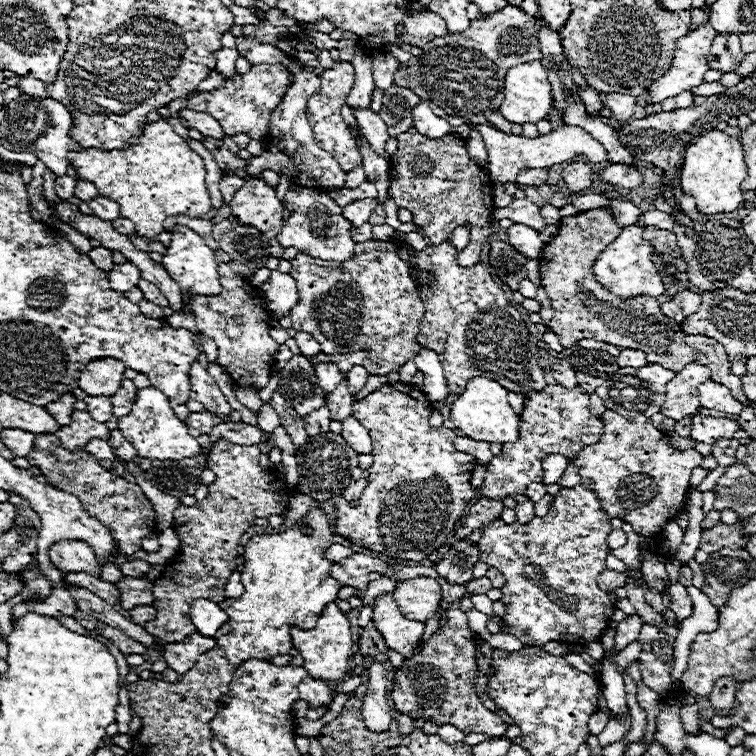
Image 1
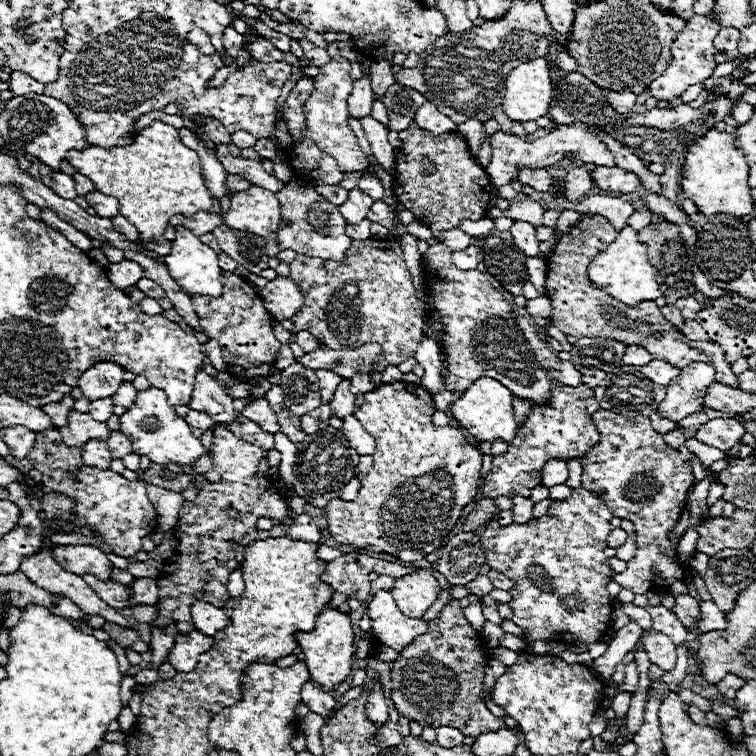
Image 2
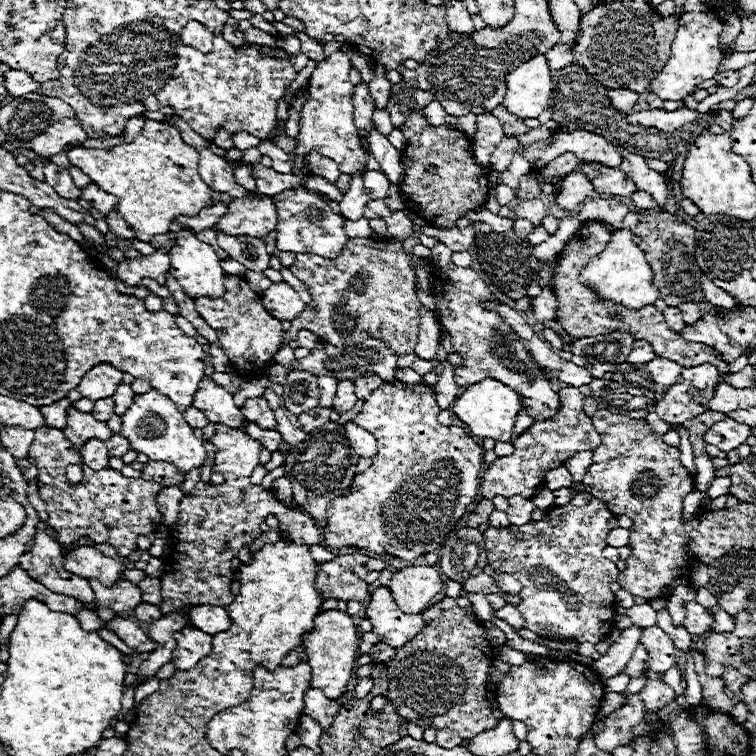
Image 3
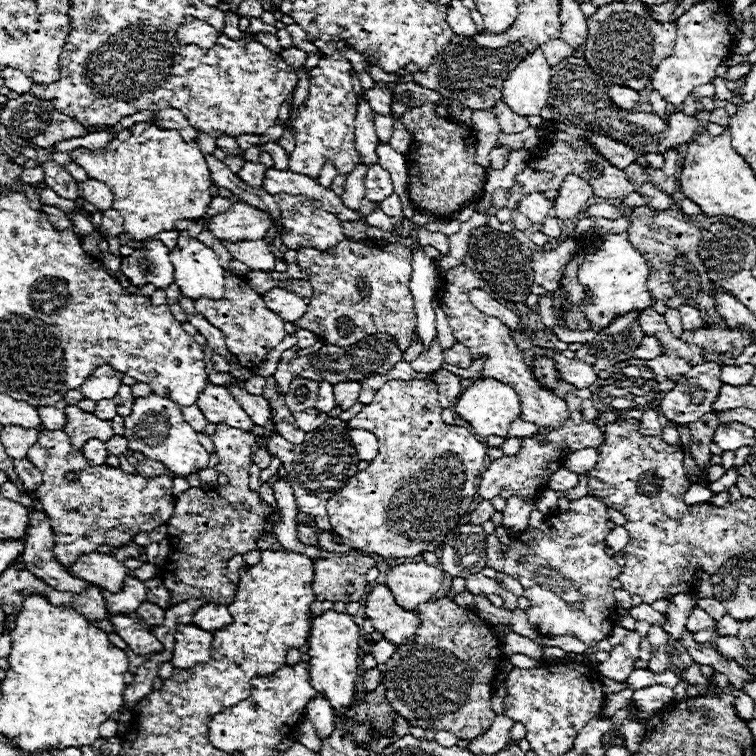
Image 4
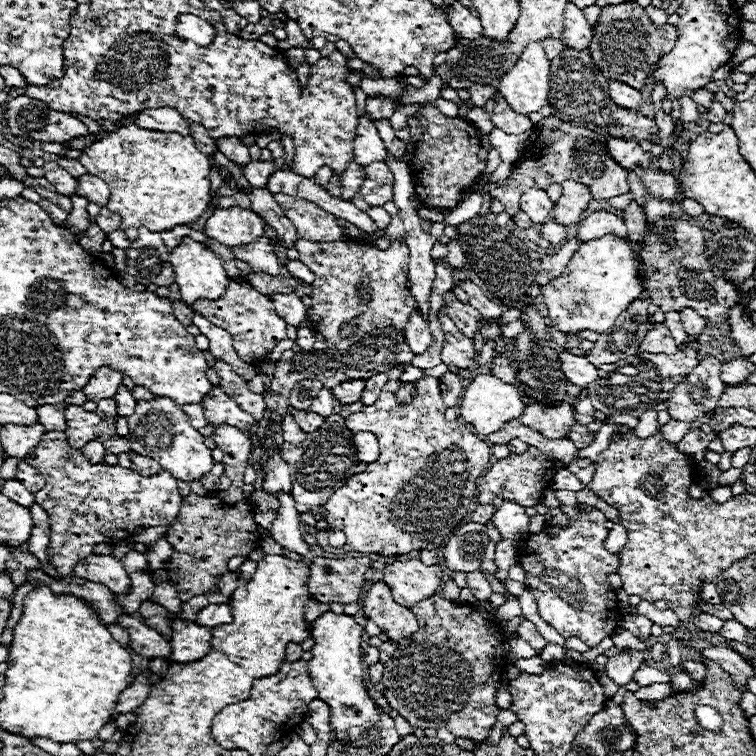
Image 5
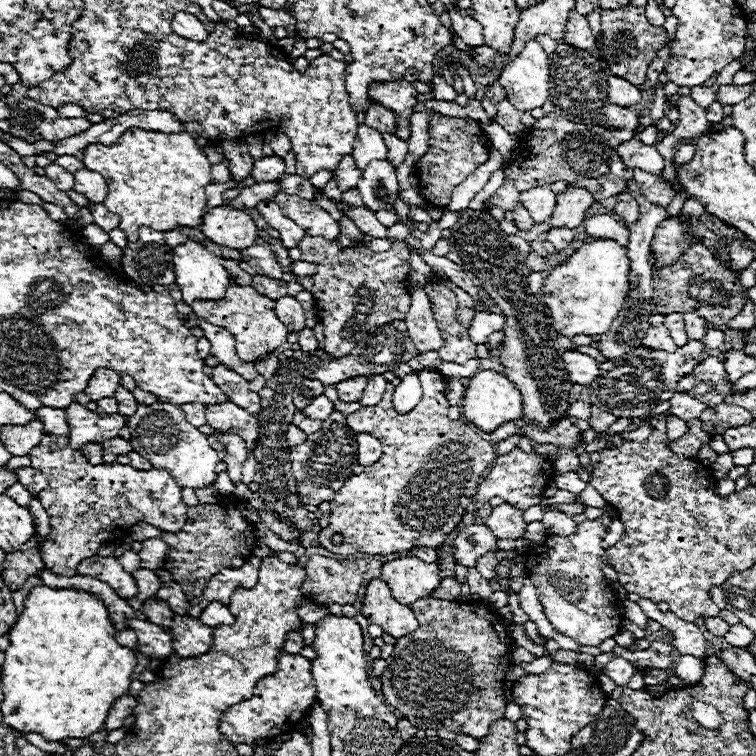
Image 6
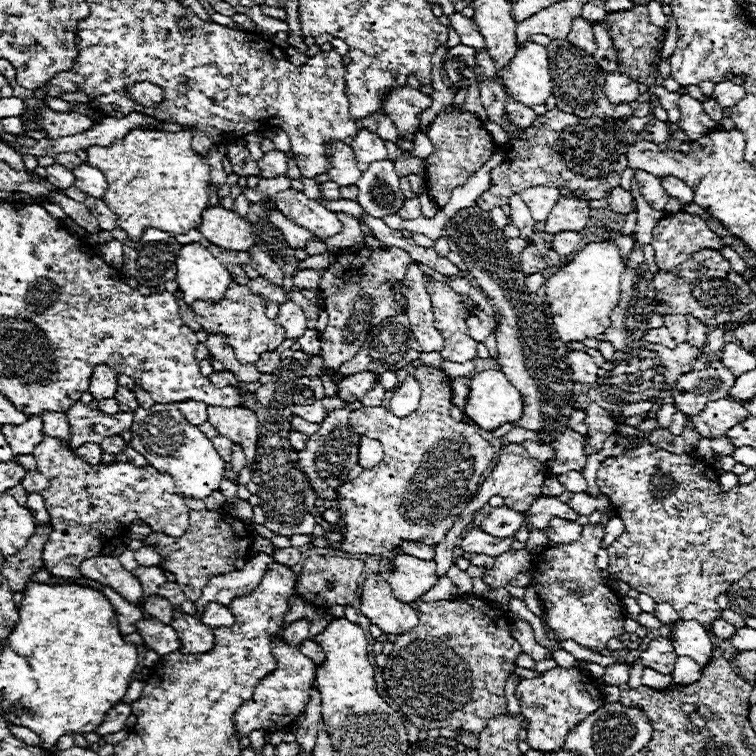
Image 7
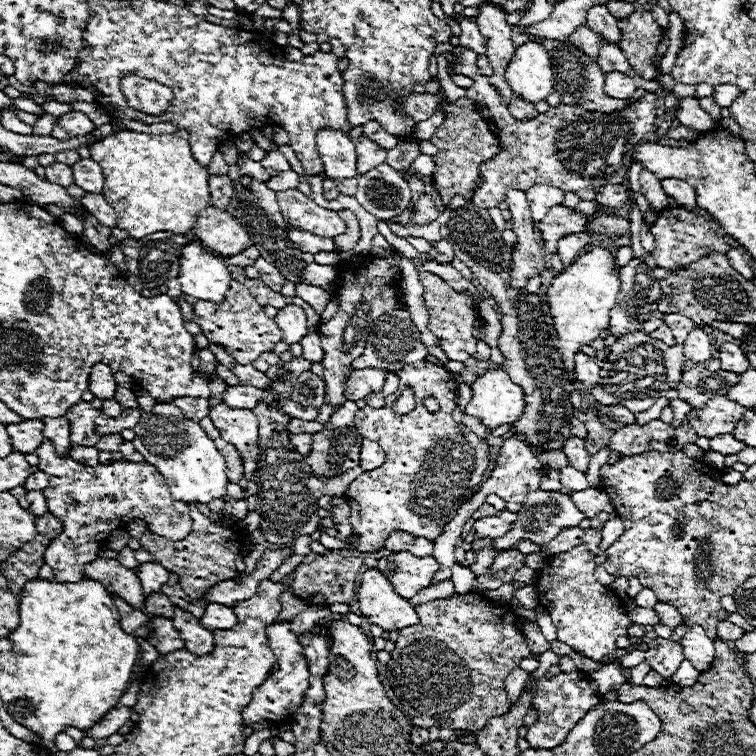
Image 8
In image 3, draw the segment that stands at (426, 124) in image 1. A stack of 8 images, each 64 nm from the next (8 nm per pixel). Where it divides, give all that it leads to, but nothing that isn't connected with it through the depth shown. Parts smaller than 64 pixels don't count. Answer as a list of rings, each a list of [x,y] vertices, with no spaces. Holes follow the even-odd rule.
[[[430,102],[424,110],[426,110],[426,118],[428,118],[430,122],[434,122],[436,126],[440,126],[440,124],[458,126],[458,118],[456,118],[456,116],[450,116],[450,114],[442,108],[440,102]]]

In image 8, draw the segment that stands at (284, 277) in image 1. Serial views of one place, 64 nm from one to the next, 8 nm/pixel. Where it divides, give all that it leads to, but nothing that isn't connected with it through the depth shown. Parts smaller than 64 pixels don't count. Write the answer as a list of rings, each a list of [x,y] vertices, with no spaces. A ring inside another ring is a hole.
[[[288,304],[278,310],[278,316],[274,318],[278,322],[278,328],[282,330],[282,342],[296,344],[308,334],[306,326],[306,314],[300,306]]]

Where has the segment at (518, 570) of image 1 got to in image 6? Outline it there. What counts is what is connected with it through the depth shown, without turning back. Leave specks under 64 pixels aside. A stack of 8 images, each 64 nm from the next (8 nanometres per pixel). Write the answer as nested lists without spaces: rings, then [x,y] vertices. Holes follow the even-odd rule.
[[[586,520],[578,524],[578,532],[574,536],[548,536],[542,544],[534,546],[526,552],[526,570],[530,582],[536,586],[540,604],[544,608],[546,618],[560,634],[574,638],[582,646],[600,646],[606,638],[612,638],[620,632],[622,616],[620,616],[620,600],[614,596],[608,580],[604,578],[602,566],[606,564],[606,550],[602,548],[602,538],[606,534],[606,526],[602,520]],[[484,554],[482,558],[478,558],[478,562],[476,562],[476,568],[480,570],[480,574],[484,576],[484,578],[492,578],[494,576],[494,568],[496,568],[496,560],[494,560],[494,554]]]

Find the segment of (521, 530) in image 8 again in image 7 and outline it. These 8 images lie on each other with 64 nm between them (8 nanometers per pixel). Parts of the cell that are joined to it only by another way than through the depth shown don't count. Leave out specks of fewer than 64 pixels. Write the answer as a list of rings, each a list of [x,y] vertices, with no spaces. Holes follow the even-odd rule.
[[[556,496],[536,498],[530,506],[530,510],[524,512],[524,516],[528,520],[528,528],[538,528],[538,530],[544,530],[544,532],[548,532],[548,524],[550,524],[552,516],[558,516],[558,518],[570,520],[570,522],[576,522],[580,518],[580,514],[576,514],[566,502],[562,502]],[[468,530],[466,536],[462,538],[462,556],[470,558],[472,554],[488,554],[488,556],[498,556],[506,550],[510,550],[510,544],[516,540],[516,536],[512,538],[490,538],[490,534],[482,532],[482,530]]]

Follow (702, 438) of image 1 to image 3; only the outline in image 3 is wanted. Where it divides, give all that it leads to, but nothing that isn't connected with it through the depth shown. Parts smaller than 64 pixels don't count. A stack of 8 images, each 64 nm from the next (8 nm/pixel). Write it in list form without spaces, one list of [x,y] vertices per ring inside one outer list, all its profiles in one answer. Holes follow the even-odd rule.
[[[722,420],[716,422],[710,432],[706,434],[706,442],[718,446],[722,452],[730,452],[734,448],[738,448],[740,444],[746,442],[746,438],[752,434],[750,426],[734,422],[734,420]]]

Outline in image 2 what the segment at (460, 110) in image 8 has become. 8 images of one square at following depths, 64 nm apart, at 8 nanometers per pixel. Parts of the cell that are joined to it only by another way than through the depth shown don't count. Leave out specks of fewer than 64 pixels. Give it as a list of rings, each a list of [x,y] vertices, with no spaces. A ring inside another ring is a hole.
[[[412,124],[400,132],[402,146],[398,148],[398,174],[394,174],[396,200],[410,210],[418,222],[432,230],[438,238],[442,230],[456,228],[460,220],[482,220],[488,212],[492,184],[484,168],[468,152],[468,142],[458,132],[434,136],[428,130]]]

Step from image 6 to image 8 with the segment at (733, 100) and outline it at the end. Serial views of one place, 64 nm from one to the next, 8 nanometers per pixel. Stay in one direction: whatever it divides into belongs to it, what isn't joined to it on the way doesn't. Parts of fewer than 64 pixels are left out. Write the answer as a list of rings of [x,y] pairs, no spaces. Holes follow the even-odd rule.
[[[726,84],[726,86],[716,86],[716,88],[714,88],[714,94],[712,94],[714,102],[716,102],[720,108],[728,108],[728,106],[734,102],[736,96],[738,96],[738,88],[736,88],[736,86],[730,86],[730,84]]]

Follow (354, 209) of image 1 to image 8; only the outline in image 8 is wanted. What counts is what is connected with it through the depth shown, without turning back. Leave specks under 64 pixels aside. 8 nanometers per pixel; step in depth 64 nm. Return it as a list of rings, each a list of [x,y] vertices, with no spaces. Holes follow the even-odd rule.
[[[322,128],[316,134],[316,150],[322,158],[328,178],[354,178],[356,172],[356,148],[348,134],[332,128]]]

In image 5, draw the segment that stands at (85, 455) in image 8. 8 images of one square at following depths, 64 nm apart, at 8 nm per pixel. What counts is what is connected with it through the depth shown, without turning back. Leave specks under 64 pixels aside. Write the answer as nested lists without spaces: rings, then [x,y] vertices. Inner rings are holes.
[[[88,442],[86,446],[82,446],[82,454],[86,454],[86,458],[90,462],[104,462],[106,450],[104,450],[102,442]]]

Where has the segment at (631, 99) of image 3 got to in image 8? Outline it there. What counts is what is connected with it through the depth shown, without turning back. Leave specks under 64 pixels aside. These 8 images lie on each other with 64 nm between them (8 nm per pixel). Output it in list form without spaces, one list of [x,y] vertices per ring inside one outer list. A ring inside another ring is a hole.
[[[606,72],[604,78],[606,78],[604,90],[606,90],[606,94],[610,94],[612,98],[628,100],[628,98],[634,96],[636,86],[634,86],[634,82],[632,82],[630,76],[626,76],[626,74],[622,74],[622,72]]]

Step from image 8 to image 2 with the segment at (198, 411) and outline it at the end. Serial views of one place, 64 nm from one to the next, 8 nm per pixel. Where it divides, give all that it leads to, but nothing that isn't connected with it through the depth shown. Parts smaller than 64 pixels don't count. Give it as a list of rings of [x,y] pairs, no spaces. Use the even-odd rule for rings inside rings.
[[[190,410],[184,418],[186,418],[186,422],[188,422],[190,428],[206,430],[206,428],[212,428],[214,426],[214,420],[210,416],[206,416],[204,412],[198,412],[198,410]]]

